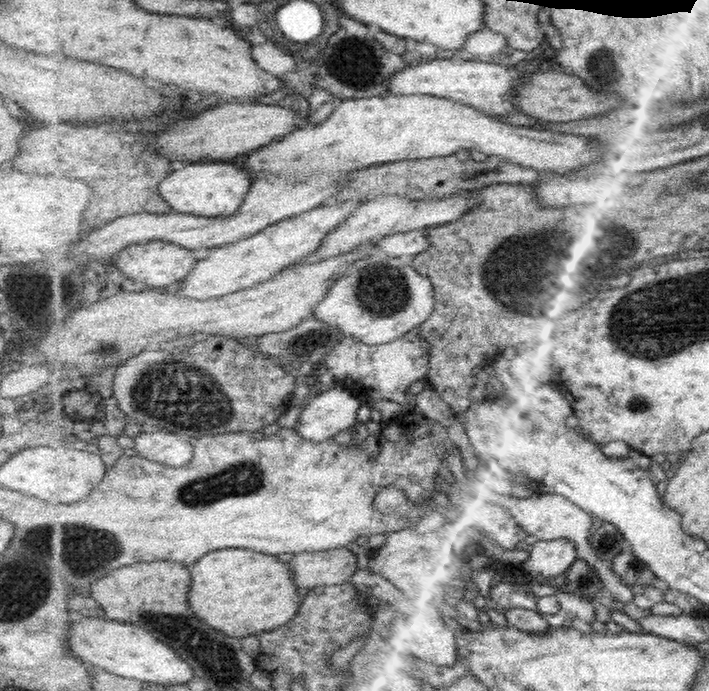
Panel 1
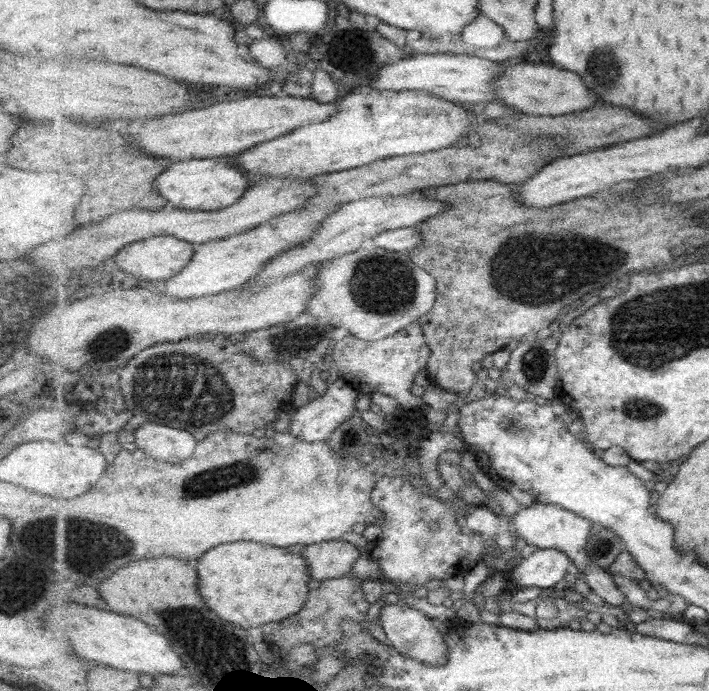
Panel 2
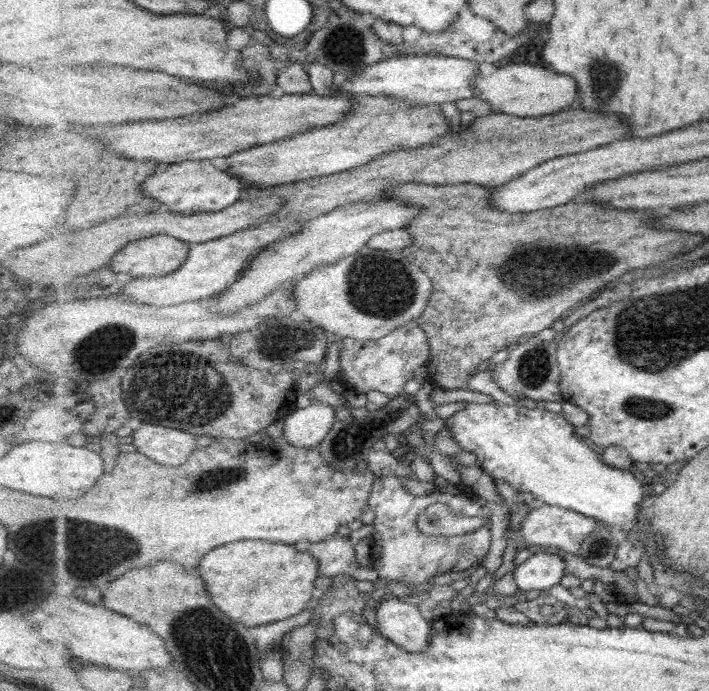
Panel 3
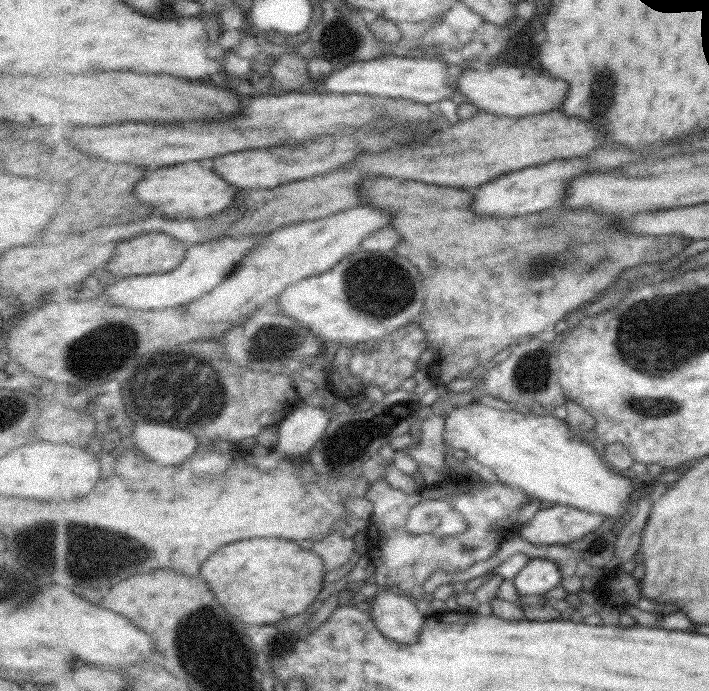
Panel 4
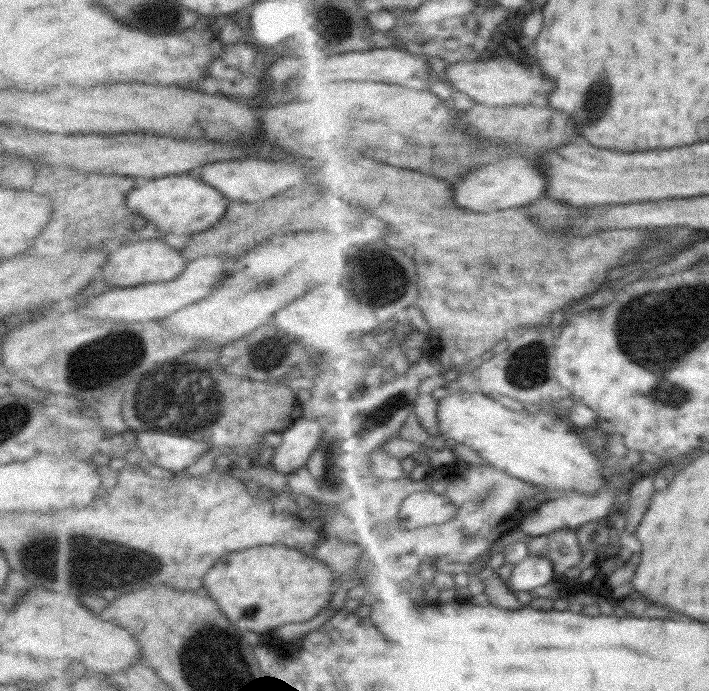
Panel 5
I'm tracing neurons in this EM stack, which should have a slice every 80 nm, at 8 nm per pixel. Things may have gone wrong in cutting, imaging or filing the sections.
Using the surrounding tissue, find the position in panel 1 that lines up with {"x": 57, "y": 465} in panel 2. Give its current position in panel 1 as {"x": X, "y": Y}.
{"x": 54, "y": 471}

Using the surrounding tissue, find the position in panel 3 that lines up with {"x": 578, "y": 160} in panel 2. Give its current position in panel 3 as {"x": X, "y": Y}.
{"x": 578, "y": 160}

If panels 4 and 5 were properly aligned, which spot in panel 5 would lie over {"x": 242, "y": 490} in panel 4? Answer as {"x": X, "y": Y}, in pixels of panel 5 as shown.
{"x": 244, "y": 499}

